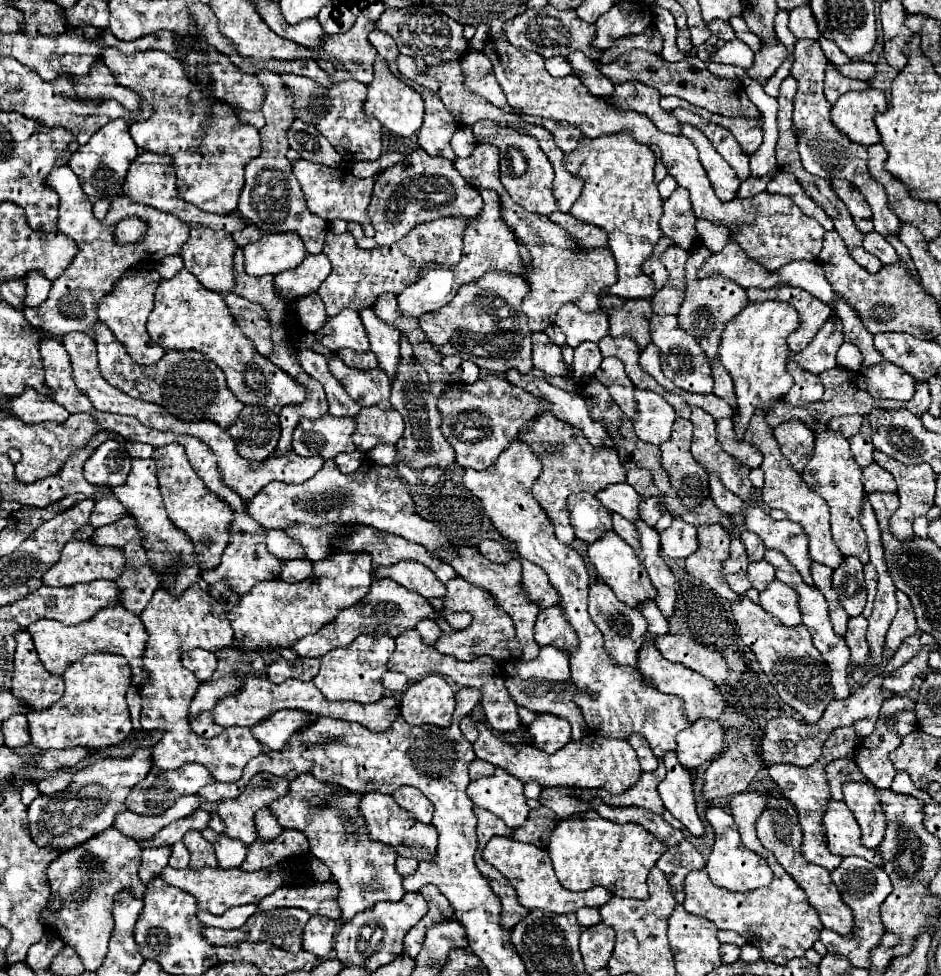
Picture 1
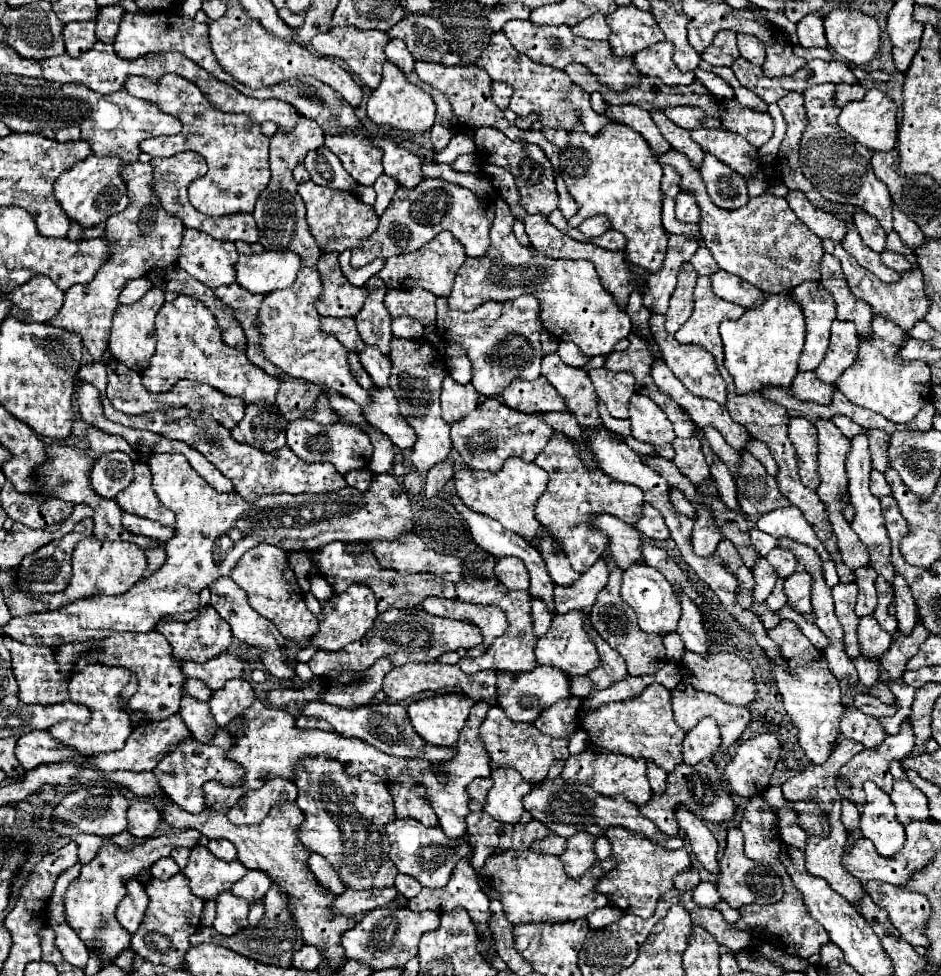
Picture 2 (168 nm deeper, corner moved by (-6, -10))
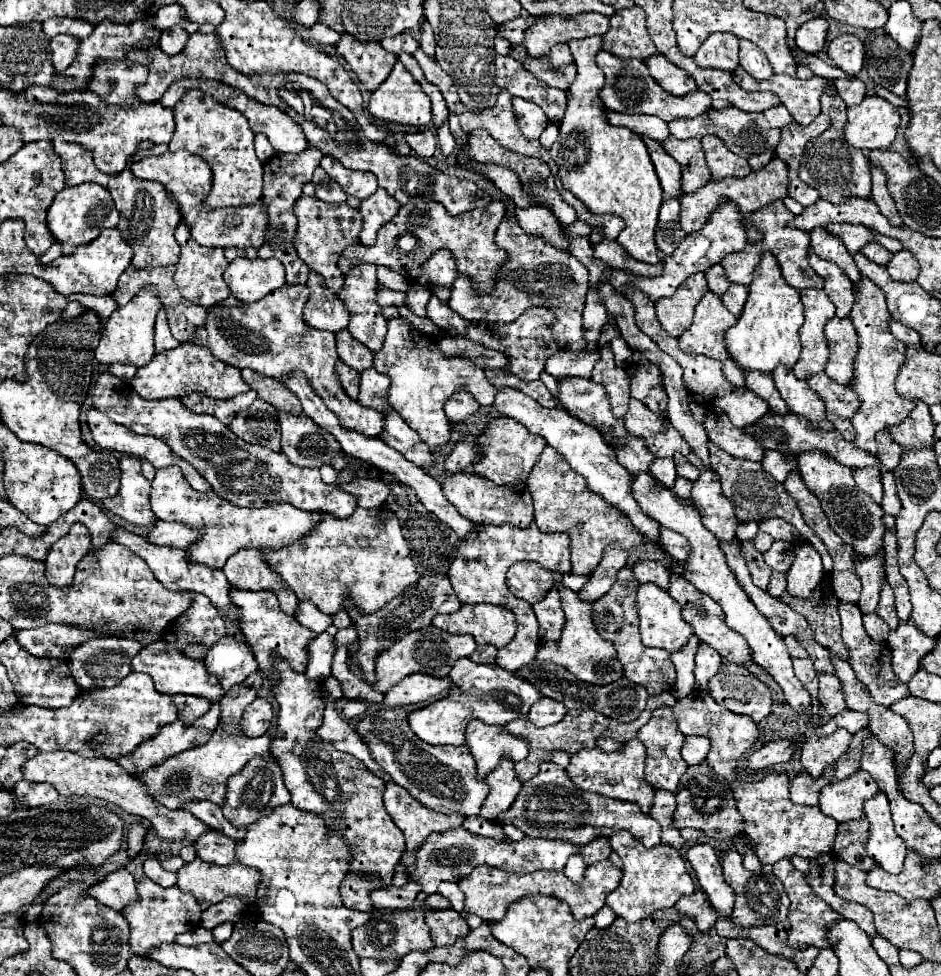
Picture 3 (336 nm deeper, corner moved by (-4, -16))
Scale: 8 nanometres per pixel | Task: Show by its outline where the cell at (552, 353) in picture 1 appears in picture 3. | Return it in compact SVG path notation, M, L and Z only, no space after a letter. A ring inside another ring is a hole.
M565 376L565 378L557 380L557 386L559 386L559 404L565 410L569 410L573 416L577 416L581 422L597 428L601 432L601 436L605 438L605 442L615 450L617 462L621 466L625 466L629 472L649 472L649 464L655 456L649 452L649 448L645 448L641 438L629 436L629 432L625 432L623 420L617 420L611 414L609 398L607 398L605 390L601 388L601 384L595 384L593 380L579 378L579 376Z

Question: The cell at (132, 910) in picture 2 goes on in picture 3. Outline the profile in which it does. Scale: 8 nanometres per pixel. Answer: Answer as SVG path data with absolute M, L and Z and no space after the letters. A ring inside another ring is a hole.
M125 868L107 874L89 892L95 900L99 900L101 904L105 904L117 912L125 910L129 904L139 902L139 894L135 890L135 880Z

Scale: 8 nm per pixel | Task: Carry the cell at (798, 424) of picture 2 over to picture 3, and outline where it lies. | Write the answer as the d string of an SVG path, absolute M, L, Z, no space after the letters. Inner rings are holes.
M809 450L809 452L799 452L797 454L799 462L799 472L805 482L805 486L819 498L821 508L835 530L835 534L849 546L853 546L857 552L863 556L871 556L873 548L877 548L877 540L883 538L885 526L881 524L883 510L879 504L869 500L865 492L861 492L853 480L853 472L849 466L839 464L835 458L827 456L821 450Z

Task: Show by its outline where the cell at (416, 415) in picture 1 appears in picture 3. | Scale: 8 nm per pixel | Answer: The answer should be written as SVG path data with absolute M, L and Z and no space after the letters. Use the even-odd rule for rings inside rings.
M389 320L387 328L389 330L385 336L385 344L381 352L375 354L373 366L391 378L391 408L401 414L401 418L419 434L419 438L429 446L431 452L437 452L451 438L451 426L443 412L443 404L449 400L449 396L459 386L465 386L475 398L483 398L483 406L491 406L495 400L495 388L489 384L481 368L475 368L473 364L459 358L443 358L437 348L437 342L429 336L425 338L425 334L421 332L415 334L407 320Z

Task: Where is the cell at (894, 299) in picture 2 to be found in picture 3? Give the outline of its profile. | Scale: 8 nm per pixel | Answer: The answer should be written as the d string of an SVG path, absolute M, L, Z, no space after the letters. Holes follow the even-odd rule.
M817 226L815 230L811 230L811 248L817 256L831 260L833 264L837 264L847 276L849 280L857 286L861 282L861 272L857 270L849 250L841 244L841 240L837 240L833 234L825 232L821 226Z

